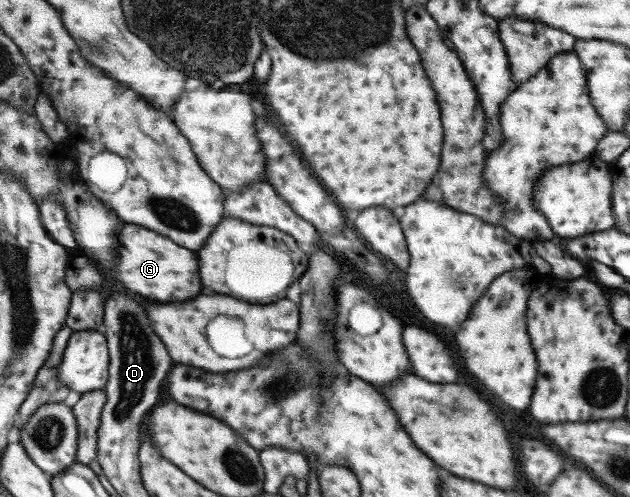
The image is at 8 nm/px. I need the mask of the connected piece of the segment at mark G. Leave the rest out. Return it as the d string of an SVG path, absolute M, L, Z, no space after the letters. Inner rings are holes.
M126 223L118 237L119 256L114 270L129 291L139 292L141 296L159 302L185 302L201 294L203 284L199 276L198 251L185 248L170 237L138 224Z

